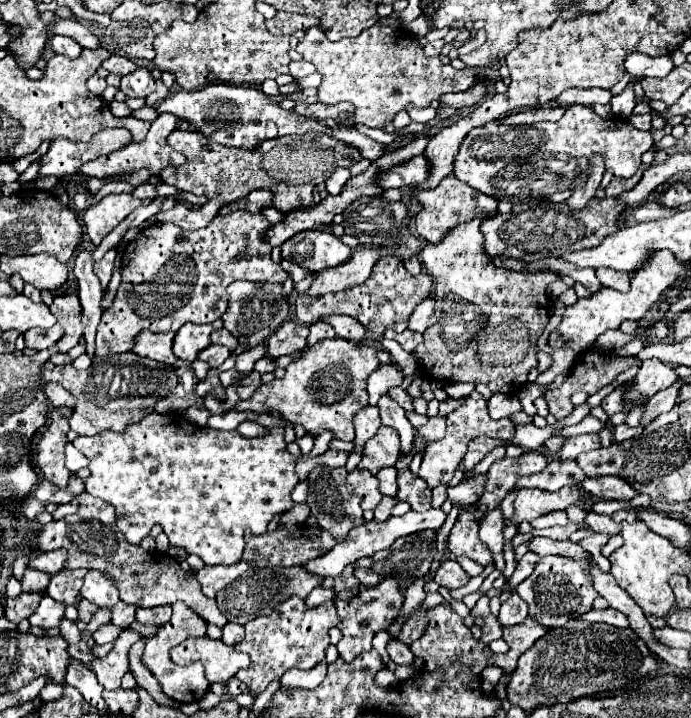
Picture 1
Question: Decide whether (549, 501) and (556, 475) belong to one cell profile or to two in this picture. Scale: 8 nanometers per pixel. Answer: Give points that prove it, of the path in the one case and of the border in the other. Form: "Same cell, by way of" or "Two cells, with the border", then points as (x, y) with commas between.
Two cells, with the border (540, 489), (556, 492), (567, 486), (576, 486), (577, 488), (580, 488)

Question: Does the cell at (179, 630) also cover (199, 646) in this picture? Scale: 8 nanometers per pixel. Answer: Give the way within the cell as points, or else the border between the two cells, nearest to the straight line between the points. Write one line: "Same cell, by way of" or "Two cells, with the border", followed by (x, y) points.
Two cells, with the border (206, 636), (186, 639), (170, 651), (170, 657), (179, 666), (201, 664), (201, 666), (204, 666), (205, 676), (211, 684)

